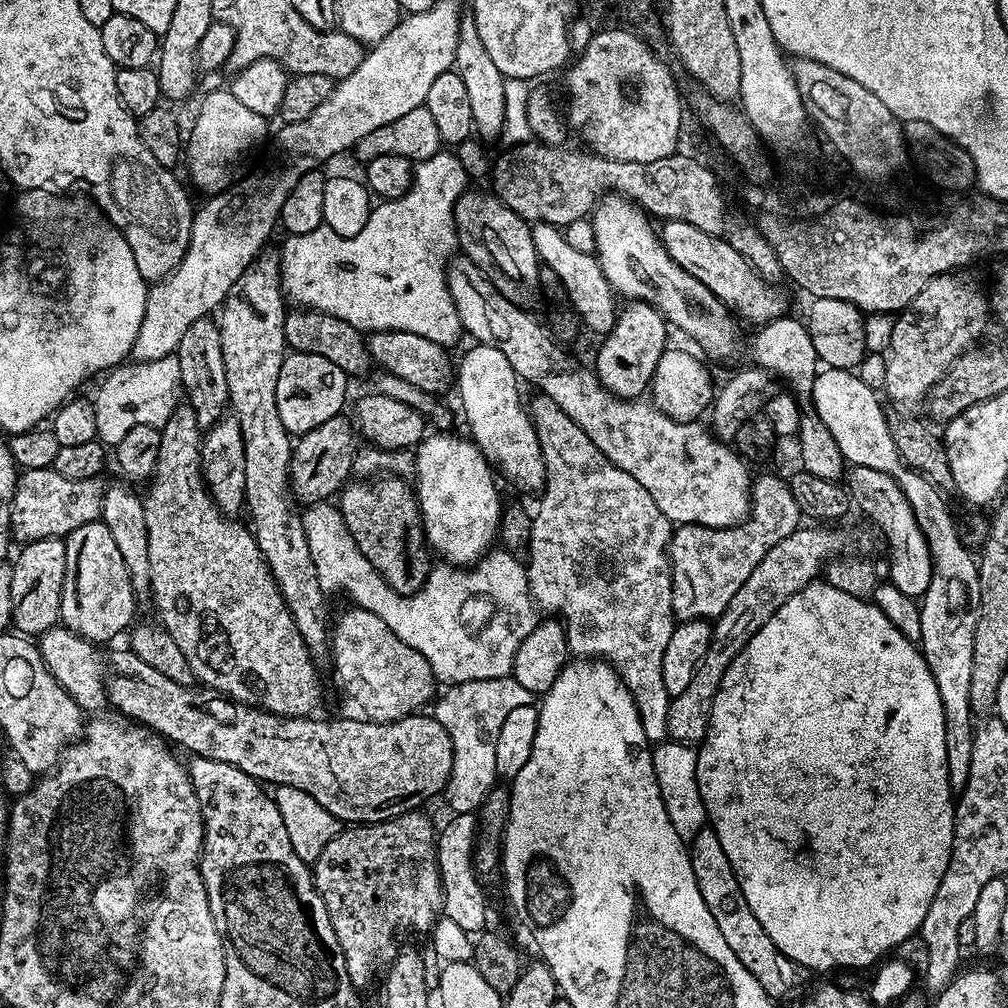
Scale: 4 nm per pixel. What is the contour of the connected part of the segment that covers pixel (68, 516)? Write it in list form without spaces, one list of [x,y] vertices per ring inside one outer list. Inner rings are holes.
[[[50,468],[42,470],[23,470],[16,477],[16,493],[12,499],[12,526],[11,535],[20,539],[20,542],[54,538],[55,536],[67,538],[78,526],[86,526],[90,522],[100,520],[102,498],[105,485],[99,479],[65,478]]]

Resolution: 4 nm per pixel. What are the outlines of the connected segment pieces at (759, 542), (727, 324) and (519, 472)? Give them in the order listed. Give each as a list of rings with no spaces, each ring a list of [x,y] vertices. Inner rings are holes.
[[[759,476],[752,481],[752,508],[744,523],[735,524],[733,528],[711,528],[697,524],[682,524],[673,531],[672,542],[668,545],[668,559],[672,562],[672,614],[677,621],[706,620],[715,621],[730,606],[730,598],[742,590],[742,582],[754,574],[754,566],[766,558],[766,554],[782,538],[801,527],[802,513],[788,480],[780,476]]]
[[[609,193],[597,203],[591,221],[596,244],[594,254],[617,295],[654,306],[671,327],[684,332],[714,360],[735,354],[738,330],[729,307],[670,258],[644,209],[620,193]]]
[[[477,349],[468,351],[456,368],[456,387],[470,438],[490,468],[514,481],[520,491],[537,495],[543,491],[548,471],[536,427],[527,409],[522,408],[519,376],[501,351]]]

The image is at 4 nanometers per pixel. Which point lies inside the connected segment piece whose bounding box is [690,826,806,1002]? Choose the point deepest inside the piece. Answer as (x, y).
(781, 978)

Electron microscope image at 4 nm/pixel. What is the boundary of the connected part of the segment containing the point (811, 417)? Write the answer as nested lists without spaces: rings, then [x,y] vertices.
[[[786,314],[759,329],[760,334],[753,338],[750,346],[753,358],[751,361],[755,367],[764,368],[790,382],[789,389],[799,402],[801,412],[796,435],[802,462],[801,469],[826,481],[839,481],[845,475],[846,461],[832,433],[815,412],[812,398],[815,378],[820,371],[820,359],[817,350],[814,349],[813,338],[807,325],[801,319],[798,321],[790,317],[791,315]]]

